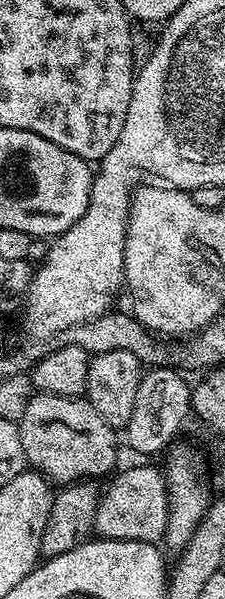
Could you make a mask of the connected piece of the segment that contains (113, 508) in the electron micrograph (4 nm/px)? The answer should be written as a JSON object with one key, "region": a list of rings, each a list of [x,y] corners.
{"region":[[[150,465],[119,470],[112,483],[101,492],[94,522],[95,534],[110,540],[138,540],[157,544],[167,527],[167,487],[165,474]]]}

